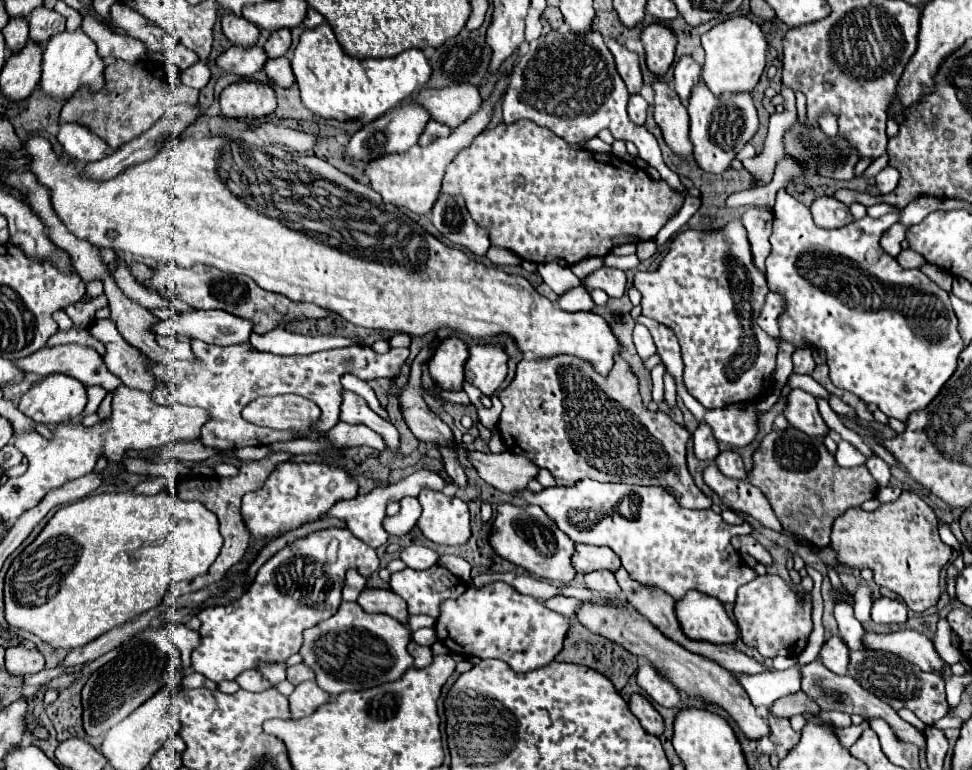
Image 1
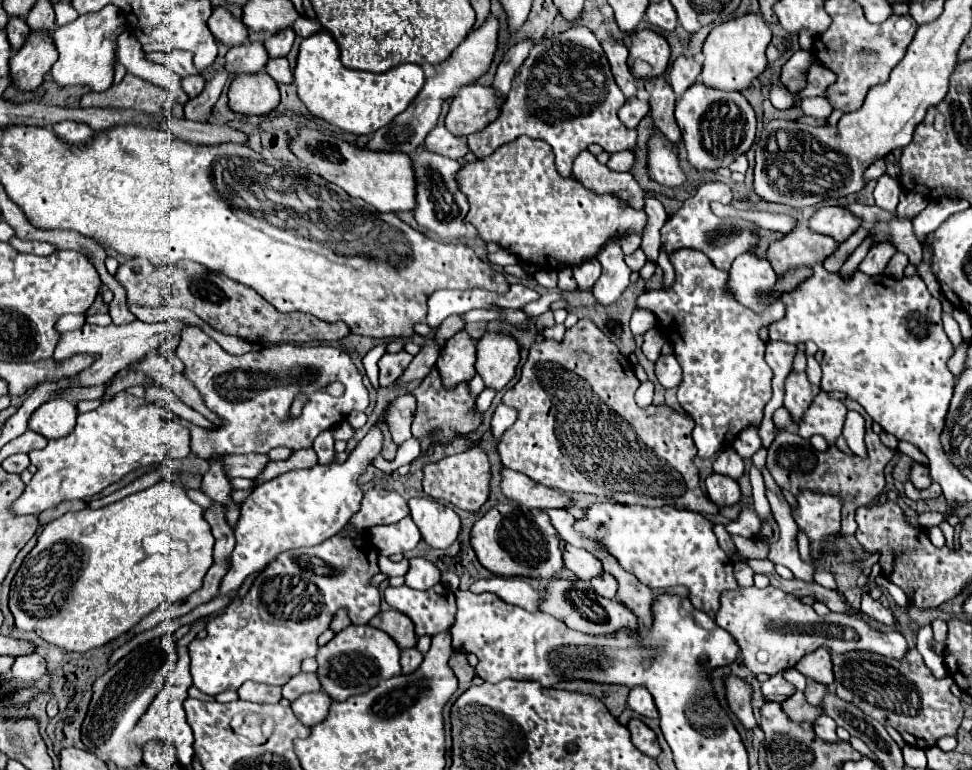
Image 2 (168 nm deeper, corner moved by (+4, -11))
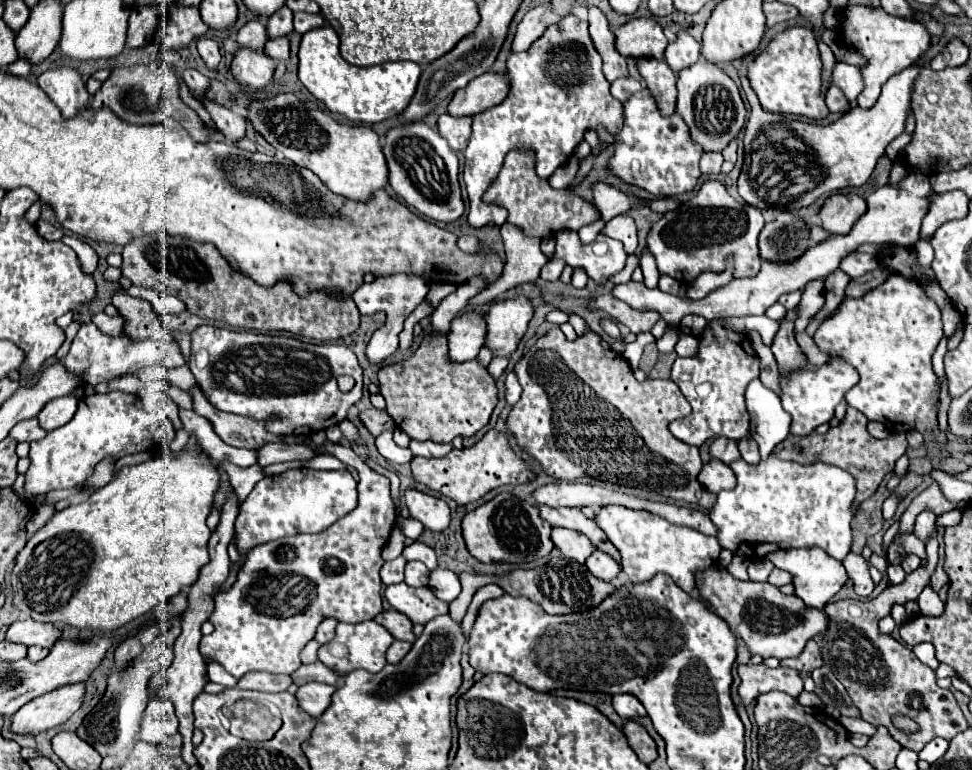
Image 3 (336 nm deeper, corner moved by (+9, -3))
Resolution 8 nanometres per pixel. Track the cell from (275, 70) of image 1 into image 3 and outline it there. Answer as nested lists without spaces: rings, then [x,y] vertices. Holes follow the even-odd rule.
[[[277,37],[269,39],[265,43],[265,53],[275,61],[287,61],[289,59],[289,37]]]

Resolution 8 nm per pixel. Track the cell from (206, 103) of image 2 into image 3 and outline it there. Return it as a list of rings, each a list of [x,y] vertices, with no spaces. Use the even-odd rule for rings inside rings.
[[[201,37],[197,39],[197,49],[199,49],[199,55],[201,59],[207,63],[209,69],[217,69],[219,61],[221,61],[221,53],[219,53],[219,45],[215,39],[207,39],[207,37]]]

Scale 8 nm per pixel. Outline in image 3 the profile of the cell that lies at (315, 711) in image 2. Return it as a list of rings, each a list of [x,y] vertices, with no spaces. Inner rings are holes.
[[[305,683],[299,687],[295,697],[303,711],[307,711],[313,717],[319,717],[331,705],[331,697],[335,691],[337,687],[327,683]]]

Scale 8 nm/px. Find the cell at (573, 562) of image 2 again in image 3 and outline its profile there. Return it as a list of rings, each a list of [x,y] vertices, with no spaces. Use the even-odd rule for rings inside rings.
[[[553,527],[551,539],[565,557],[575,559],[579,563],[585,563],[585,559],[595,551],[595,545],[583,533],[577,533],[565,527]]]

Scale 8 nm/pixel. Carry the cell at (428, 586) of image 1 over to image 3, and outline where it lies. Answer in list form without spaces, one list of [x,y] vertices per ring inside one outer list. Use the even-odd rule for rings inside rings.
[[[397,583],[397,585],[389,585],[385,589],[385,599],[389,601],[389,605],[407,615],[413,623],[421,623],[427,625],[433,617],[437,615],[445,615],[447,603],[439,601],[429,587],[409,587],[407,583]]]

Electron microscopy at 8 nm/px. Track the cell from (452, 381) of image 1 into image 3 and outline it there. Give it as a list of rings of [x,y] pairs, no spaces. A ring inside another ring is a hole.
[[[465,311],[453,319],[449,331],[449,359],[451,361],[471,361],[477,357],[479,349],[485,345],[487,323],[481,313]]]

